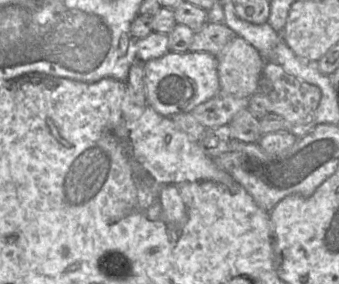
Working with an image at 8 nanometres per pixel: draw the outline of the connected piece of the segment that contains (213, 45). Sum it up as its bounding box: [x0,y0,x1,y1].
[190,22,235,56]

